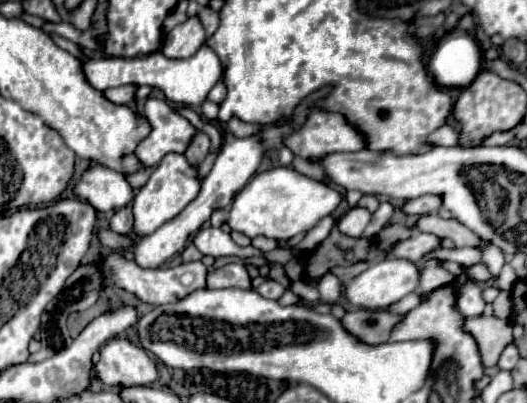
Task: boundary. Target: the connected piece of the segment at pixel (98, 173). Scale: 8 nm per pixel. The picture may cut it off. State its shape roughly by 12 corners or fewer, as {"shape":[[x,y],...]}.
{"shape":[[106,166],[86,168],[74,196],[98,212],[132,202],[132,186]]}

